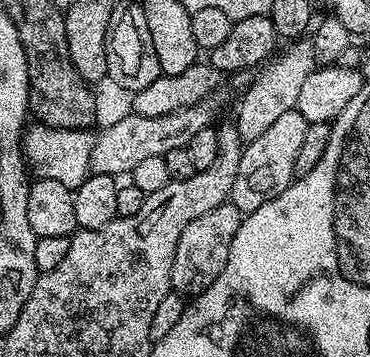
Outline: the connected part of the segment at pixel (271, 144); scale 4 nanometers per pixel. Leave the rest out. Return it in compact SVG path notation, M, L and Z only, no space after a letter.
M297 108L284 111L260 139L252 139L245 142L240 167L236 171L236 183L232 183L229 204L235 205L242 214L256 211L256 207L264 207L276 195L280 195L288 186L296 180L294 168L296 167L296 154L304 140L304 134L308 131L310 122L300 115Z

